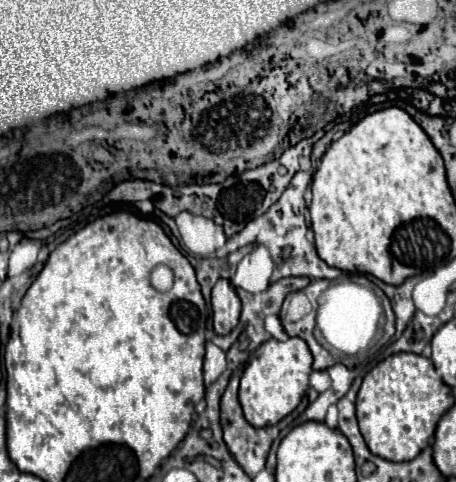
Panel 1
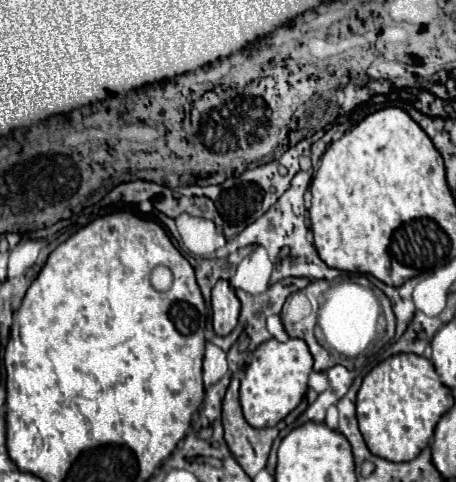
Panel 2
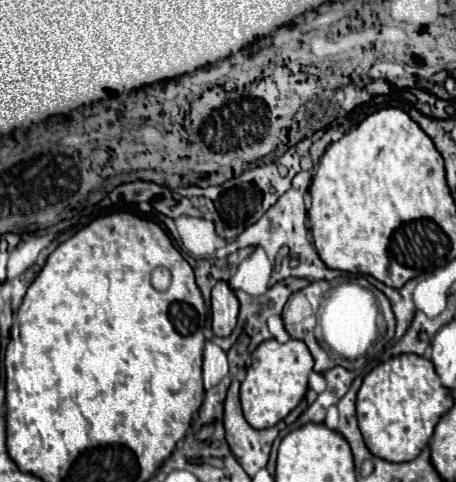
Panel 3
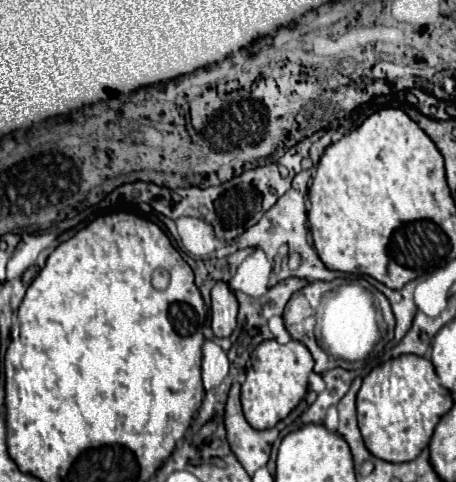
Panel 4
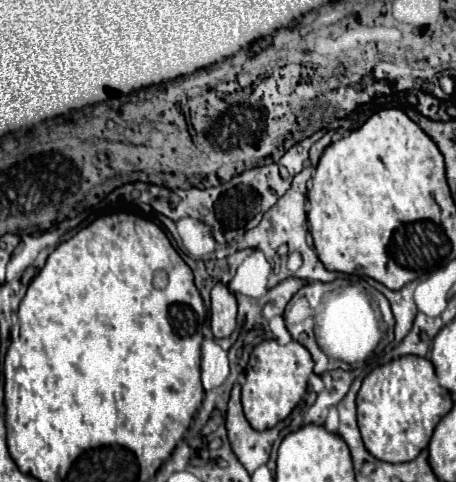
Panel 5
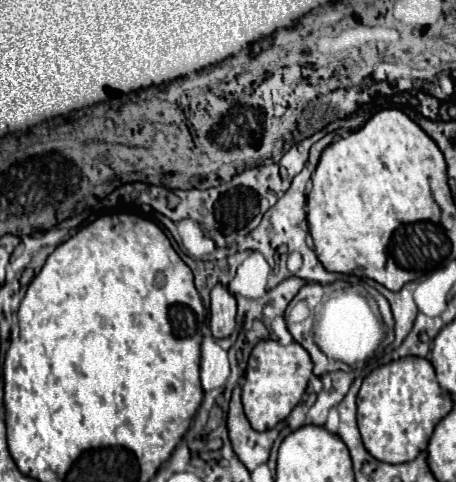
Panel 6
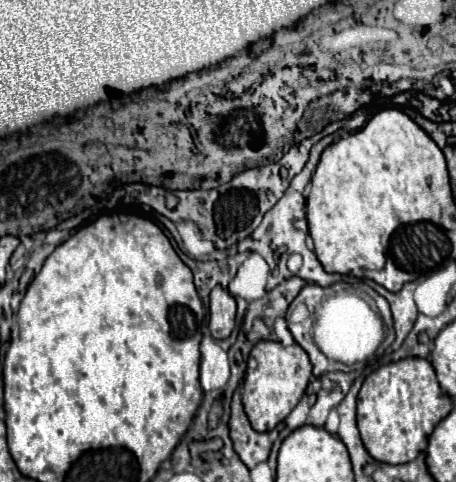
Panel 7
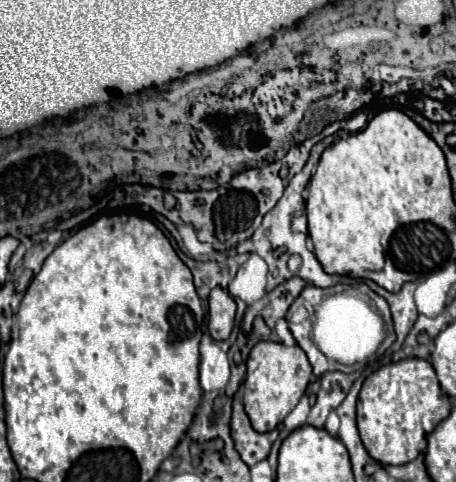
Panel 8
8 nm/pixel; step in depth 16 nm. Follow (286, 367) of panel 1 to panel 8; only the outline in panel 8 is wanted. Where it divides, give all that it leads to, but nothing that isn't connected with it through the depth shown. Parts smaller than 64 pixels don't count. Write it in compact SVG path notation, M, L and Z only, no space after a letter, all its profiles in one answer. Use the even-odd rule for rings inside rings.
M258 342L252 350L250 356L246 360L246 380L242 386L242 402L244 402L244 410L248 414L248 418L252 420L252 428L256 428L256 432L270 432L274 430L298 404L298 400L304 396L308 382L312 376L312 366L304 354L304 350L300 346L284 346L278 342Z

